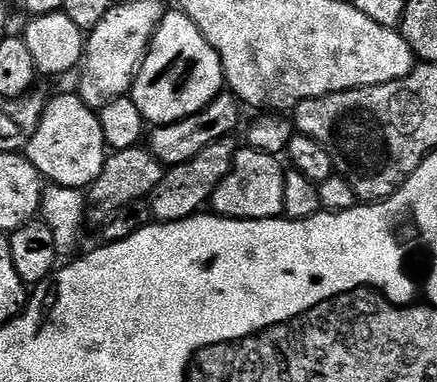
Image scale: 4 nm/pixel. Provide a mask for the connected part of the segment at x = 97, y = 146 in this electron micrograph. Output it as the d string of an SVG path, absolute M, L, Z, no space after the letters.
M78 92L52 96L33 139L29 139L25 156L50 184L86 190L101 175L101 167L109 156L98 112L89 108Z

